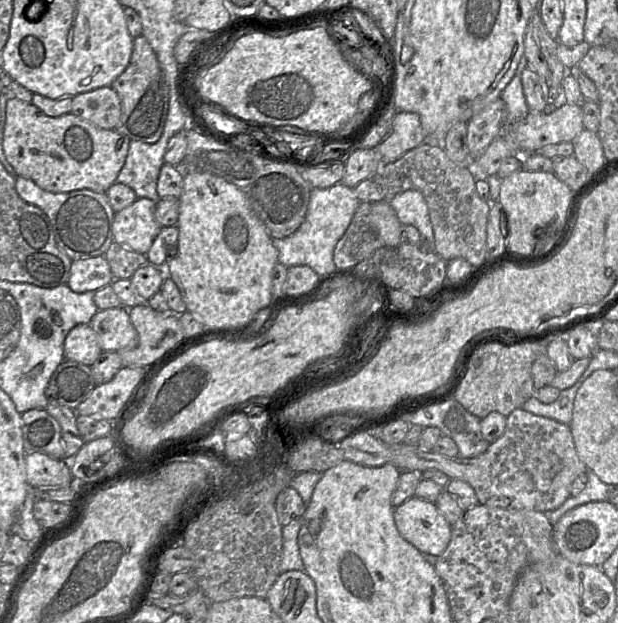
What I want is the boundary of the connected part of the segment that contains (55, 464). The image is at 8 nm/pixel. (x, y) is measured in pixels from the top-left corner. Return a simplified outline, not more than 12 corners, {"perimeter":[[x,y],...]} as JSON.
{"perimeter":[[25,455],[30,488],[69,487],[68,462]]}

